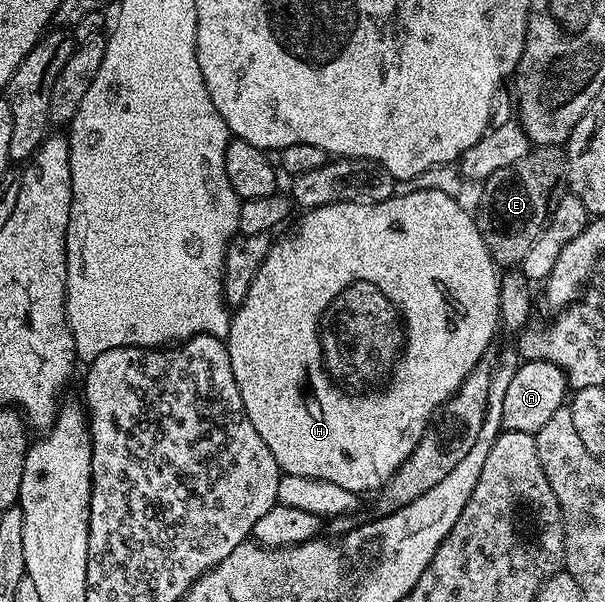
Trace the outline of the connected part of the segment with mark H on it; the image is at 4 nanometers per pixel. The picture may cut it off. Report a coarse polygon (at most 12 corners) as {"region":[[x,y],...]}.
{"region":[[443,189],[306,210],[225,338],[283,473],[382,489],[495,337]]}

